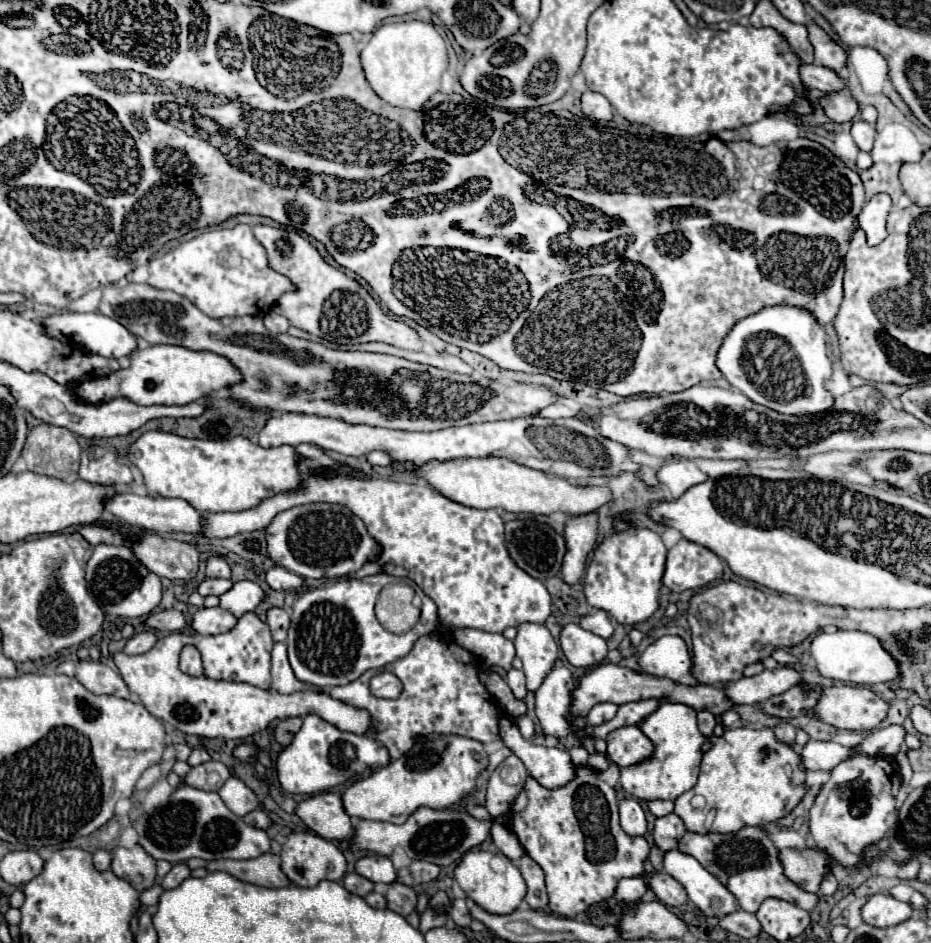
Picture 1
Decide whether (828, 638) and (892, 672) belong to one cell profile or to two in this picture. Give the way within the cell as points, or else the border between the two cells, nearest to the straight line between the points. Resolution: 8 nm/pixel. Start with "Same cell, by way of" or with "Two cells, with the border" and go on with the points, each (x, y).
Same cell, by way of (859, 658)

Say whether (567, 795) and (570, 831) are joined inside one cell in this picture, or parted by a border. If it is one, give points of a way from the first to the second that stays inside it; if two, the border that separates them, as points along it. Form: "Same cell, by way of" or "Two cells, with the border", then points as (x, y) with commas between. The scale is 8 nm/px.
Same cell, by way of (569, 813)

